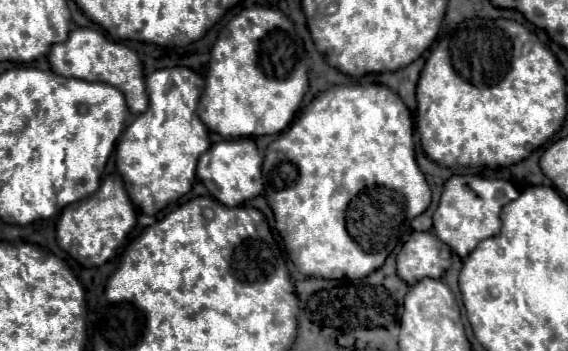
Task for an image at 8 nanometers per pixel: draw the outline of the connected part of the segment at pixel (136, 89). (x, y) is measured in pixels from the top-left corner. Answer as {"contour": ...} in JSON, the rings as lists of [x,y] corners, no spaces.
{"contour":[[[90,28],[72,30],[66,42],[52,46],[48,62],[50,68],[60,76],[80,78],[90,82],[106,82],[110,86],[116,86],[126,96],[130,114],[142,114],[148,108],[146,84],[144,84],[144,74],[142,74],[142,64],[138,60],[138,54],[120,42],[108,40],[104,34],[96,30]]]}

